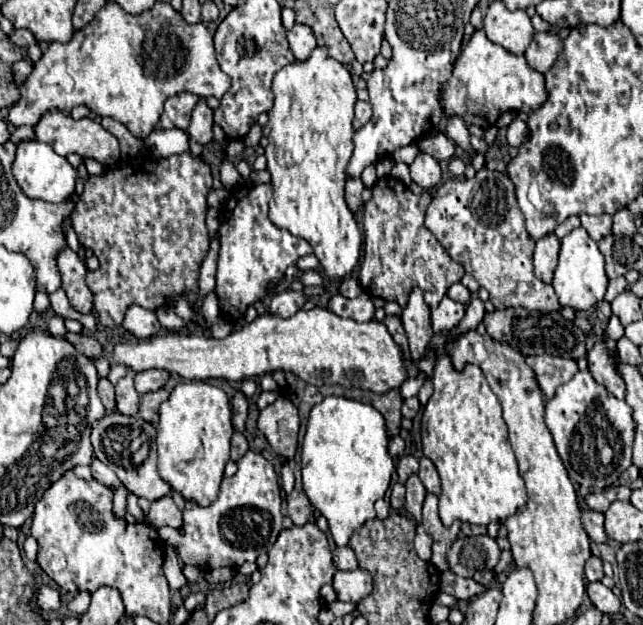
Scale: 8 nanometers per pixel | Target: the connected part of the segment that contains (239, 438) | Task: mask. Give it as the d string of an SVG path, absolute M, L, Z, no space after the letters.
M235 431L233 439L231 439L231 461L235 461L235 463L237 463L237 461L245 455L245 451L247 451L247 449L249 449L249 443L247 443L245 435Z

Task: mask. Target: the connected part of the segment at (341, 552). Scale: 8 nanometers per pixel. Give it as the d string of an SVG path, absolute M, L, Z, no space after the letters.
M333 547L333 553L335 553L337 567L339 567L341 571L347 571L347 569L355 569L355 567L357 567L355 553L353 553L349 547Z

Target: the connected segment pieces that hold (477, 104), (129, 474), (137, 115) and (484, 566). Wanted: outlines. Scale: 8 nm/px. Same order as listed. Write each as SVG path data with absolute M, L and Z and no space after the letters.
M477 29L461 47L461 53L453 63L453 73L439 95L439 103L447 117L461 117L465 125L477 125L481 129L493 127L507 111L531 113L541 107L545 99L547 87L543 73L531 69L525 55L515 55L491 43L483 29Z
M109 413L91 429L91 445L95 451L95 457L103 461L109 469L115 471L115 475L121 479L121 483L137 497L145 497L147 501L157 501L171 493L171 487L167 481L163 481L157 473L157 445L155 445L155 427L147 423L141 415L121 415L121 413Z
M107 3L87 27L73 33L71 41L67 43L53 41L47 47L39 63L33 65L33 73L29 75L27 83L19 87L21 101L9 109L7 121L13 127L21 127L21 125L35 127L41 115L49 109L59 109L69 113L79 105L87 105L95 115L117 119L135 137L145 139L155 129L155 123L163 113L165 99L181 91L189 91L203 99L213 95L221 99L229 91L229 87L231 87L231 79L219 69L213 49L213 35L203 23L189 25L181 17L181 13L175 11L169 3L165 5L155 3L155 7L143 11L141 15L127 15L117 3Z
M489 535L481 537L459 537L449 553L449 569L461 577L473 577L477 571L489 571L495 569L499 563L499 547Z

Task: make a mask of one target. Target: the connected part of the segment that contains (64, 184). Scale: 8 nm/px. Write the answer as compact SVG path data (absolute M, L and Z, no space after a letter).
M25 141L17 145L17 155L13 161L13 177L29 199L43 199L49 203L61 203L75 191L77 171L67 163L65 157L57 155L49 143Z

